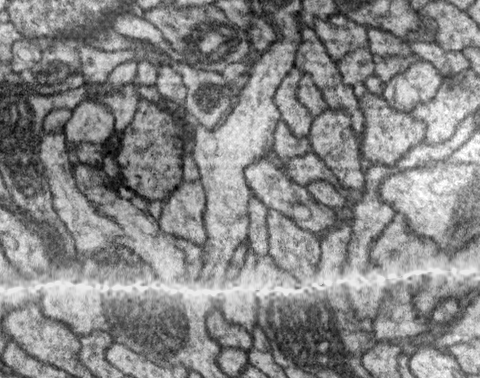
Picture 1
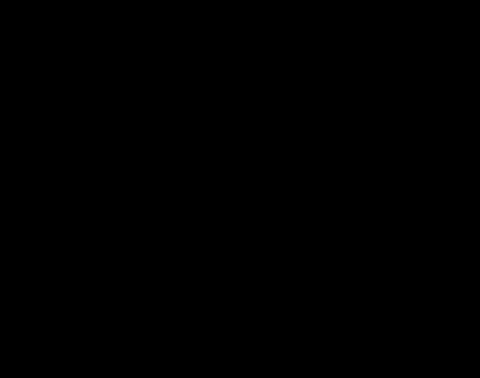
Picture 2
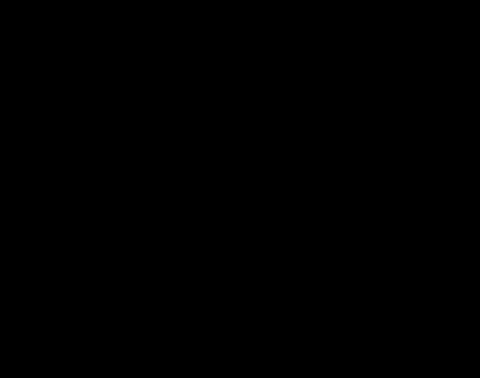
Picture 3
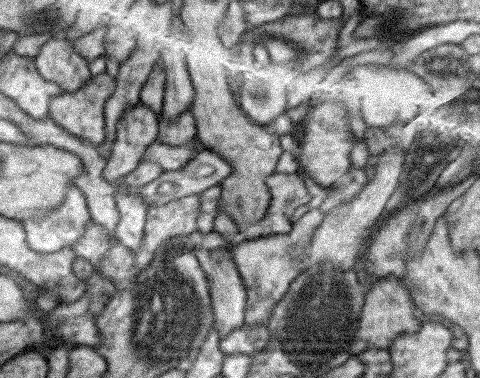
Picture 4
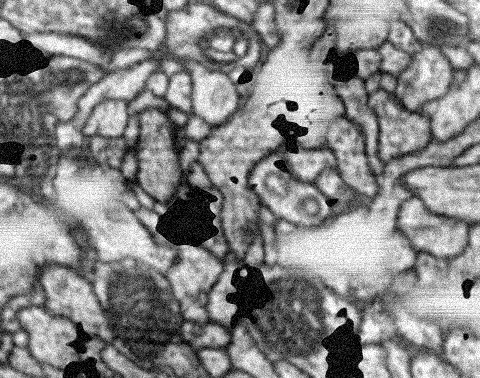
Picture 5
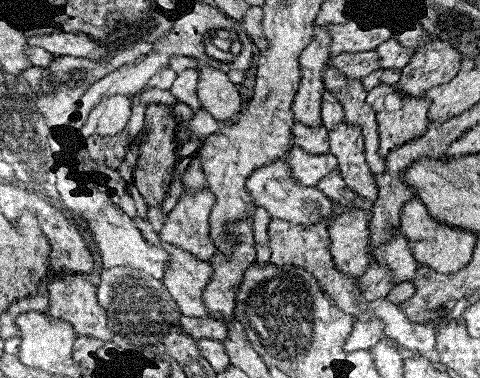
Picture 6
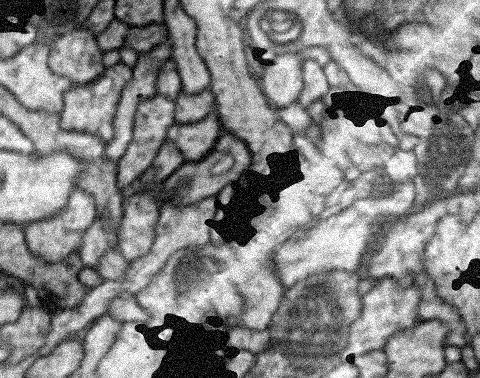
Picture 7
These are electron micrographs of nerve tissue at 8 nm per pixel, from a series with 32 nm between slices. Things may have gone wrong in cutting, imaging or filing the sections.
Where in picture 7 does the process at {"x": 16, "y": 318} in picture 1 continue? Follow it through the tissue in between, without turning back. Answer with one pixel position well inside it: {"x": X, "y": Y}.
{"x": 417, "y": 353}

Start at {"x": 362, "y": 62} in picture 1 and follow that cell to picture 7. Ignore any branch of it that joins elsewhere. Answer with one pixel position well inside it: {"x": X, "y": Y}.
{"x": 142, "y": 40}

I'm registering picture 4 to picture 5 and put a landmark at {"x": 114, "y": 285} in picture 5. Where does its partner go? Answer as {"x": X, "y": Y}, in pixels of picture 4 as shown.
{"x": 341, "y": 295}

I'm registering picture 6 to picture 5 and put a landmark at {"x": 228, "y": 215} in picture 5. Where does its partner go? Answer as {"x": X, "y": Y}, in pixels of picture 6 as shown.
{"x": 216, "y": 218}

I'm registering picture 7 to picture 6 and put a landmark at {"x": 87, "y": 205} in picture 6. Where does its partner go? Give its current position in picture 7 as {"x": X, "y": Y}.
{"x": 380, "y": 211}

